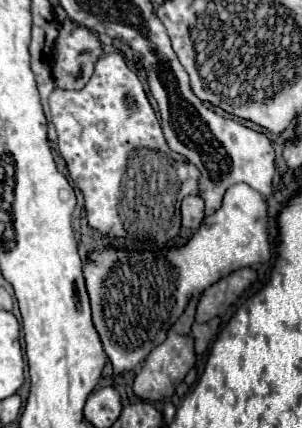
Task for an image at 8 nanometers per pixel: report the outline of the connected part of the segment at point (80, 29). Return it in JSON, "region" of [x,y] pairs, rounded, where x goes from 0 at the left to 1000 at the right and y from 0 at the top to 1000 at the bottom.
{"region":[[[215,44],[195,54],[195,82],[189,82],[189,96],[182,96],[182,110],[175,110],[175,185],[182,185],[182,199],[195,208],[215,208],[215,213],[262,213],[275,208],[308,166],[315,166],[315,147],[328,143],[328,133],[341,129],[341,110],[334,110],[334,96],[321,86],[321,77],[308,68],[288,68],[235,44]]]}

